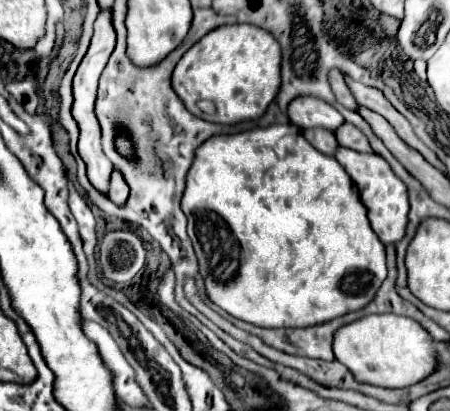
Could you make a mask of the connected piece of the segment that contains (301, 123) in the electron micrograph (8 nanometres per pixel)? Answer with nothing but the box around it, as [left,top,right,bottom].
[287,95,345,131]

